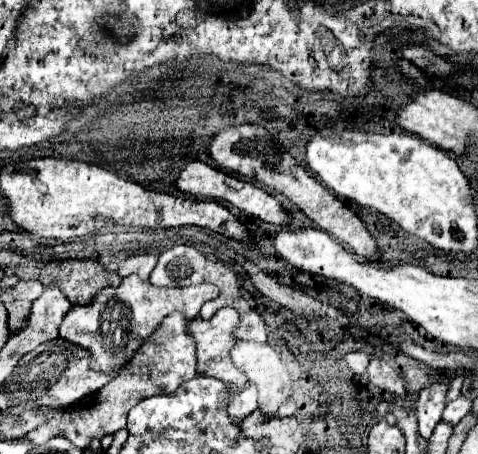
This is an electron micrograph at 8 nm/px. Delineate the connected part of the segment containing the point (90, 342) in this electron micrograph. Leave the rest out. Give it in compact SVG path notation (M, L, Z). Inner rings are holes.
M128 276L118 288L104 288L94 298L90 306L74 306L60 326L60 336L72 344L82 346L90 352L90 368L94 372L114 372L126 368L144 340L148 340L160 322L170 312L182 312L186 320L194 320L204 306L204 302L214 300L218 288L214 284L196 284L188 288L158 288L150 282L138 280L138 276Z

